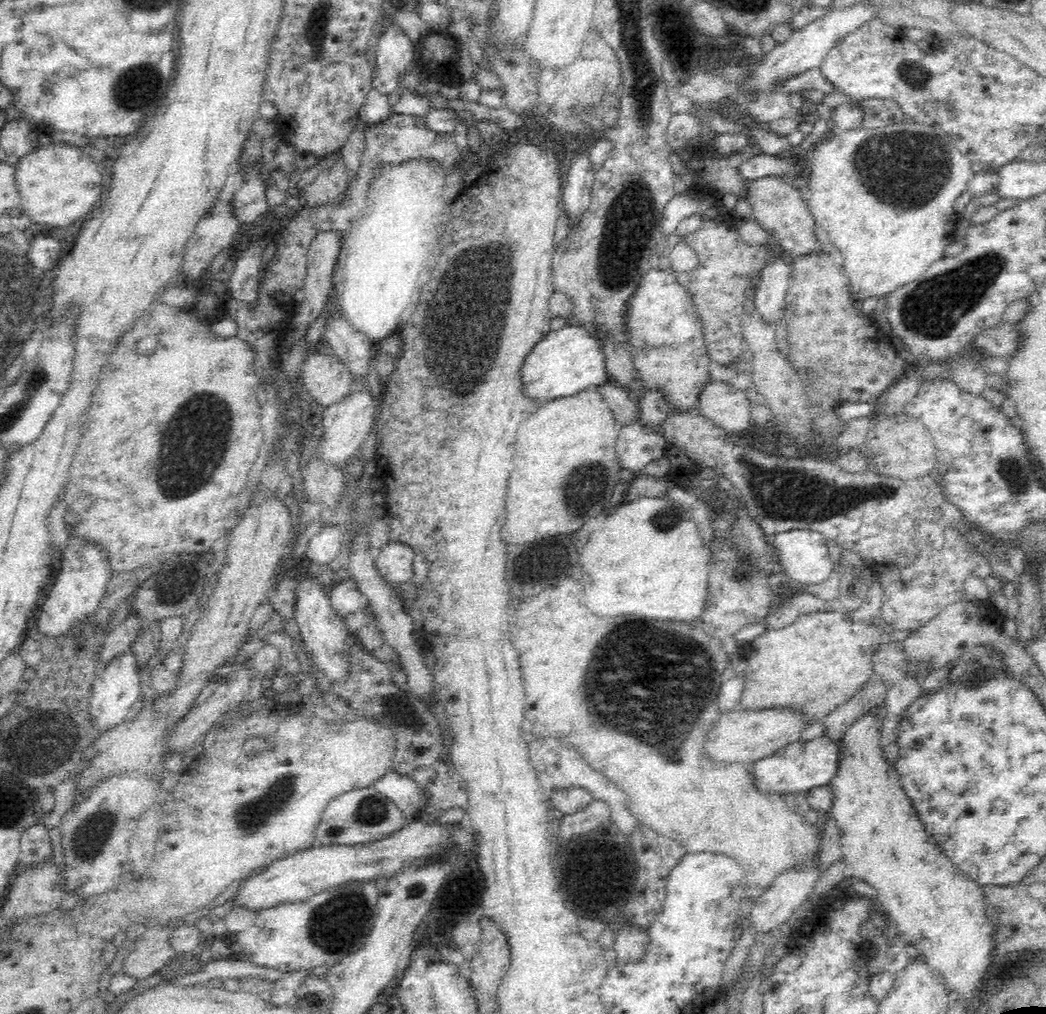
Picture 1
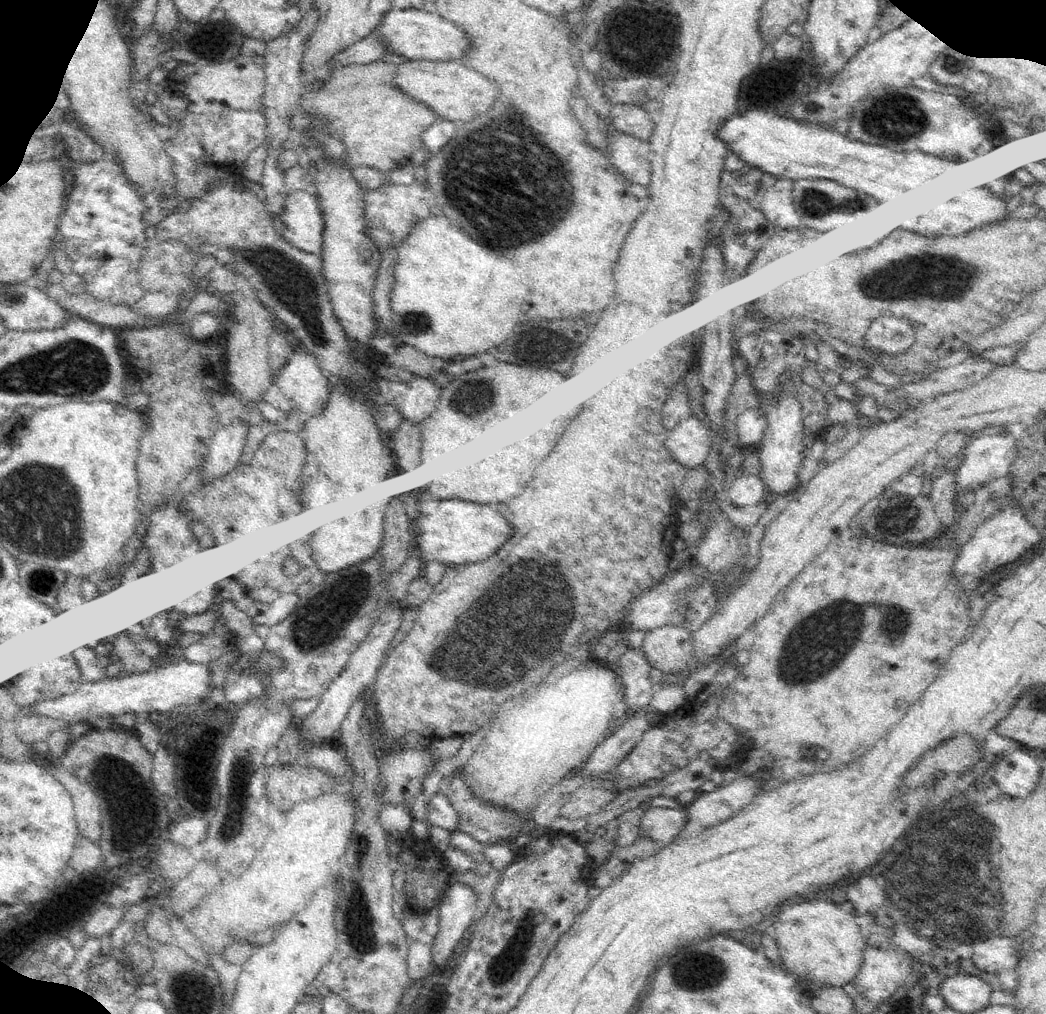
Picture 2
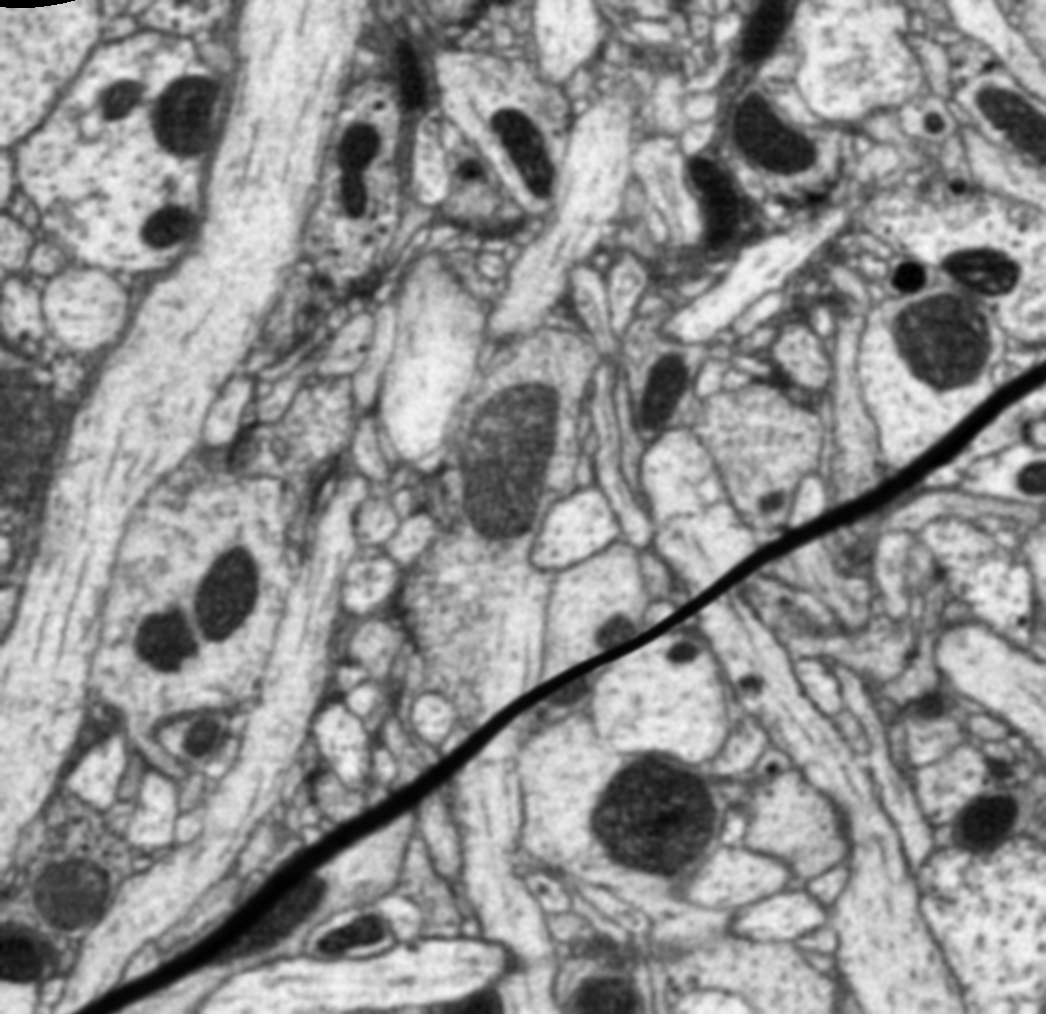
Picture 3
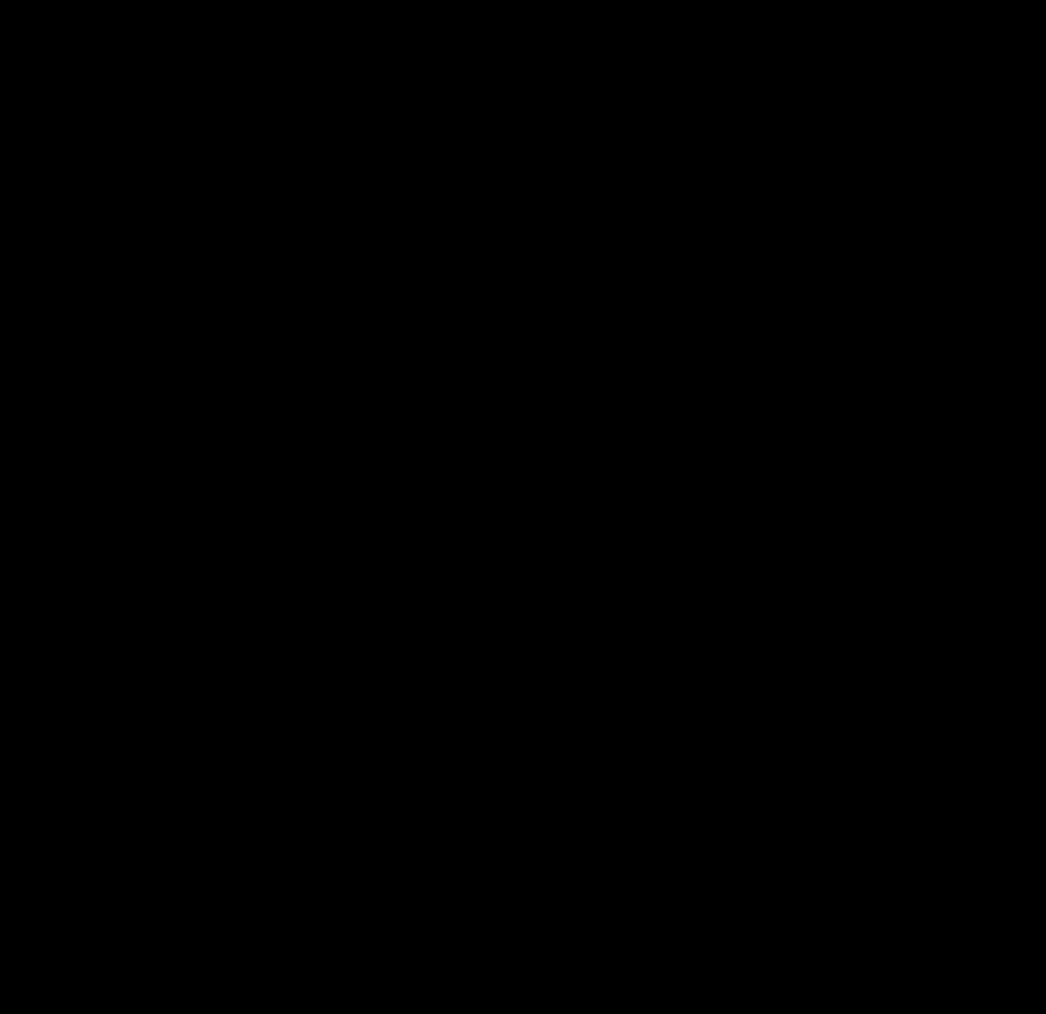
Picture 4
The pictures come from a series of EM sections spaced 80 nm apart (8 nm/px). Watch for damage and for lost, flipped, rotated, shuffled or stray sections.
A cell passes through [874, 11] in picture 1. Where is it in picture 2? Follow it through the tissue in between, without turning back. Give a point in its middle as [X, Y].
[188, 682]

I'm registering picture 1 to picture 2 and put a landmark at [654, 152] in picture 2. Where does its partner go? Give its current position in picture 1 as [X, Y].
[533, 781]

